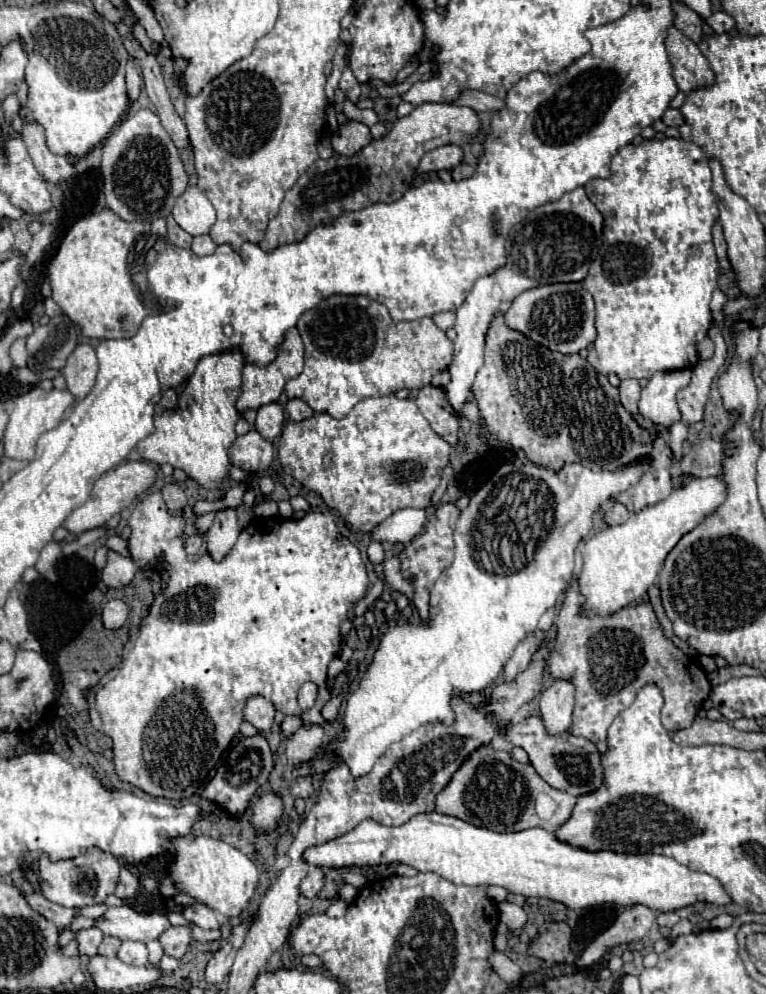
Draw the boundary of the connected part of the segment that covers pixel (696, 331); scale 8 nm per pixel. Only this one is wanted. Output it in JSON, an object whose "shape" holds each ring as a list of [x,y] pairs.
{"shape":[[[666,138],[666,140],[644,140],[642,144],[626,144],[622,146],[614,156],[610,164],[610,178],[606,180],[590,180],[586,186],[588,198],[596,204],[596,208],[604,214],[604,248],[600,248],[600,256],[590,264],[588,276],[584,278],[584,288],[592,294],[594,304],[596,304],[596,330],[598,336],[594,340],[592,350],[588,352],[588,362],[600,372],[600,374],[616,374],[620,380],[626,378],[650,378],[654,372],[664,372],[664,370],[682,370],[682,368],[692,368],[698,362],[698,350],[696,344],[708,334],[708,328],[712,326],[712,314],[710,314],[710,298],[714,288],[718,286],[718,260],[712,244],[712,224],[718,218],[718,206],[712,194],[712,174],[708,166],[708,158],[702,152],[700,146],[688,140],[676,140],[676,138]]]}

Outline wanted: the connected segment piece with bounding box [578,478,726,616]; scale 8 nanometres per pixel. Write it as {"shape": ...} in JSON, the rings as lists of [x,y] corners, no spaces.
{"shape":[[[696,478],[676,488],[666,500],[630,514],[620,526],[604,528],[590,536],[582,546],[584,566],[580,572],[580,590],[586,596],[588,614],[612,614],[620,608],[644,598],[648,586],[654,584],[666,554],[676,542],[712,514],[726,498],[726,486],[720,478]]]}

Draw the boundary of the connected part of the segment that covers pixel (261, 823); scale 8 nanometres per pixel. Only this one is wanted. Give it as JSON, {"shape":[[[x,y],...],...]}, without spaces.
{"shape":[[[266,794],[254,804],[252,824],[260,830],[272,830],[282,818],[282,800],[276,794]]]}

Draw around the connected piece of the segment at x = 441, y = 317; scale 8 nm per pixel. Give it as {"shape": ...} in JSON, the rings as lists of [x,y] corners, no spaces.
{"shape":[[[438,312],[438,314],[432,316],[432,320],[434,320],[434,324],[436,324],[438,328],[446,330],[446,328],[450,328],[450,326],[454,324],[454,314],[452,314],[452,312]]]}

